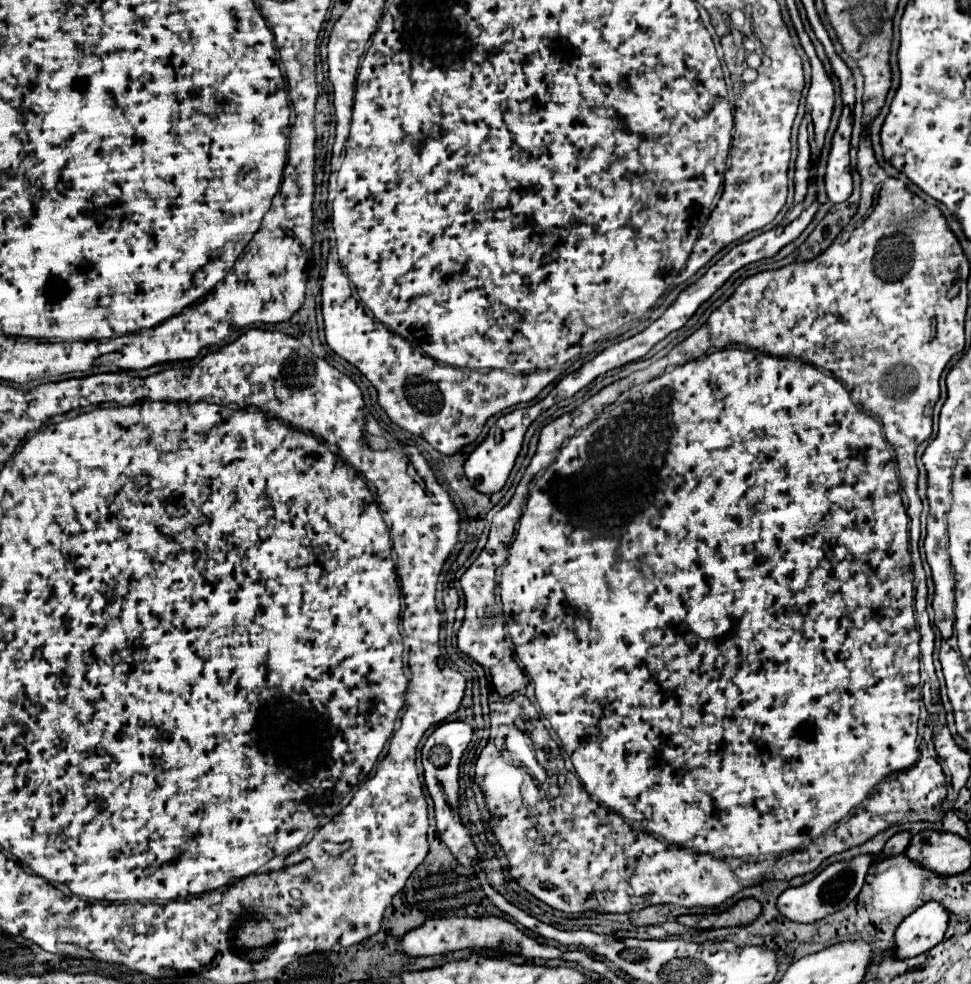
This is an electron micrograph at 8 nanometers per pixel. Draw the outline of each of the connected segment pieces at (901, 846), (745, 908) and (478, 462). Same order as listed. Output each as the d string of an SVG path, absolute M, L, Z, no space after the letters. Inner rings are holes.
M901 831L901 833L897 833L897 835L893 835L887 843L885 843L885 847L883 847L883 851L879 853L879 857L895 857L895 855L901 855L903 851L905 851L905 847L909 845L909 839L911 839L911 835L907 833L907 831Z
M741 899L729 911L719 913L719 915L711 915L711 929L749 925L757 919L759 913L761 913L761 905L755 899Z
M537 401L537 403L533 403L533 405L525 407L525 409L521 407L521 409L515 409L515 411L507 413L507 415L501 415L497 419L497 423L491 427L485 441L479 443L477 449L469 455L469 459L465 461L465 477L469 479L469 483L479 493L491 495L491 493L497 493L505 485L505 481L507 481L507 477L509 477L509 473L513 469L513 463L515 463L515 459L517 459L517 455L521 451L525 431L543 413L543 409L545 409L545 403Z

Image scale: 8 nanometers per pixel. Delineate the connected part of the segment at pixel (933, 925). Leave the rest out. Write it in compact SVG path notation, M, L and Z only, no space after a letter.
M929 901L913 911L897 925L893 933L895 959L903 961L909 957L917 957L927 949L935 947L943 939L947 921L949 913L935 901Z

